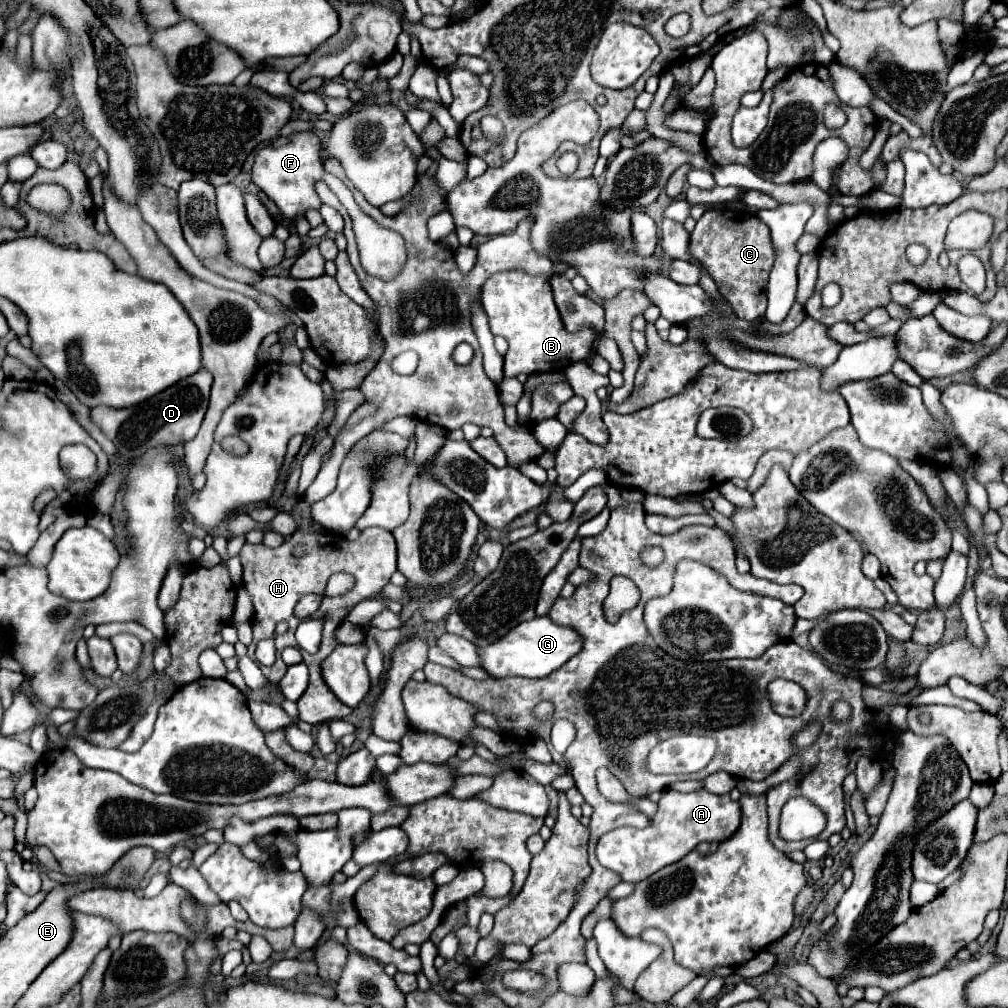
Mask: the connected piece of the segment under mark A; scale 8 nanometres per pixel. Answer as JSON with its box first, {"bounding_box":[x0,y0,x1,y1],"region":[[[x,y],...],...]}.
{"bounding_box":[596,790,742,882],"region":[[[668,790],[660,802],[658,802],[658,812],[652,818],[652,824],[644,830],[640,828],[618,828],[610,834],[604,834],[596,846],[596,856],[602,862],[602,866],[618,872],[622,876],[622,880],[626,882],[640,882],[646,880],[648,876],[652,876],[654,872],[662,870],[664,866],[678,862],[680,858],[684,858],[686,854],[690,854],[700,842],[724,842],[730,838],[730,834],[734,834],[740,828],[740,820],[742,820],[742,808],[740,802],[732,802],[728,794],[724,796],[716,796],[710,794],[708,790],[696,790],[696,792],[674,792]]]}

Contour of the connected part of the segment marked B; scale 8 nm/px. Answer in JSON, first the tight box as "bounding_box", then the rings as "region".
{"bounding_box":[482,270,600,376],"region":[[[512,270],[512,272],[502,272],[494,274],[482,290],[482,308],[488,314],[490,322],[490,332],[494,336],[502,336],[508,340],[508,352],[504,356],[504,376],[518,376],[520,372],[524,374],[536,374],[536,372],[564,372],[570,364],[584,360],[586,356],[592,354],[594,346],[598,344],[600,336],[590,334],[590,330],[580,330],[570,334],[560,318],[560,312],[554,304],[550,282],[544,276],[530,276],[522,270]]]}

